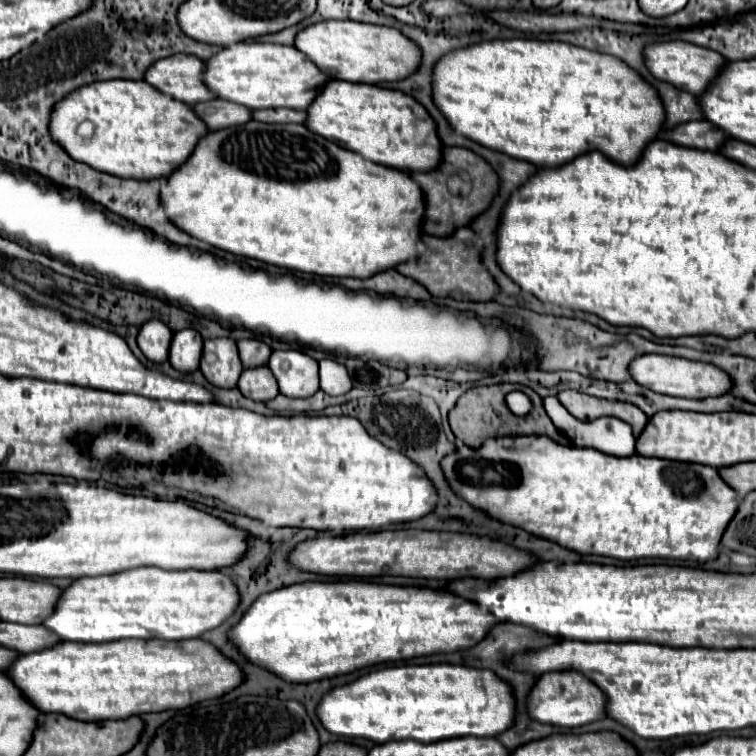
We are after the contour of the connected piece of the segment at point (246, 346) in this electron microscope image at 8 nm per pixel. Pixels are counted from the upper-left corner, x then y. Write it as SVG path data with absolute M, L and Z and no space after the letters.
M241 339L237 341L237 347L239 347L239 355L245 369L255 369L269 363L271 347L267 343L257 341L257 339Z

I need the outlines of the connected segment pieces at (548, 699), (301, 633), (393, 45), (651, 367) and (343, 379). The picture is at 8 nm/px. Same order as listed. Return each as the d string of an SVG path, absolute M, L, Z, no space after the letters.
M575 669L549 671L541 675L537 685L529 693L529 715L539 723L549 723L559 727L579 727L607 717L605 695L581 671Z
M351 579L307 581L271 591L269 595L261 595L229 635L239 651L253 663L267 667L271 673L283 677L285 681L309 683L353 673L357 669L385 661L463 651L485 639L497 623L501 621L487 607L453 595L451 591L429 587L397 587Z
M325 21L311 25L299 31L295 45L333 79L355 83L401 81L413 75L421 63L421 47L413 39L405 37L399 29L365 25L357 21Z
M641 355L637 357L631 367L631 377L651 391L673 395L673 397L689 397L689 399L707 399L707 397L719 397L731 391L733 379L719 367L711 363L681 359L681 357L669 357L669 355Z
M323 359L319 363L319 377L321 377L321 389L327 395L345 395L353 387L345 365L333 359Z

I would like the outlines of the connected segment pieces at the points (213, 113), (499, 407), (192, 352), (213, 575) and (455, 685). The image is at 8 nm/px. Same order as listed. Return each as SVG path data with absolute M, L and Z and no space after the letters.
M223 99L197 103L197 105L193 105L193 109L207 123L207 127L211 131L235 127L235 125L241 125L241 123L247 123L253 119L251 111L247 107L241 107L239 103L229 103Z
M501 383L501 385L491 385L491 387L473 387L465 391L455 403L455 407L449 411L449 425L455 437L469 447L479 447L483 439L487 437L503 437L503 435L547 435L555 441L567 443L565 435L557 431L557 427L551 425L551 419L545 413L543 401L539 395L535 395L531 389L525 389L523 393L527 393L527 397L531 399L533 409L525 417L517 417L509 411L505 403L505 397L509 391L511 391L511 383Z
M185 329L173 335L169 363L181 373L193 373L199 369L203 351L203 339L195 329Z
M139 567L139 569L129 569L123 573L115 573L115 575L103 575L103 577L83 577L77 579L71 587L63 589L63 595L55 607L55 613L43 623L47 629L51 629L53 633L57 633L63 641L87 641L87 643L103 643L103 641L117 641L117 639L167 639L167 641L181 641L181 639L193 639L193 637L201 637L205 631L211 631L219 625L223 625L237 609L239 605L239 589L233 583L231 577L227 577L225 573L219 571L165 571L165 569L157 569L157 567Z
M433 663L433 665L403 665L371 671L357 681L335 687L319 703L317 715L329 733L341 737L371 739L375 743L415 739L419 743L435 743L451 737L497 737L515 723L513 687L489 669L475 669L467 665Z

